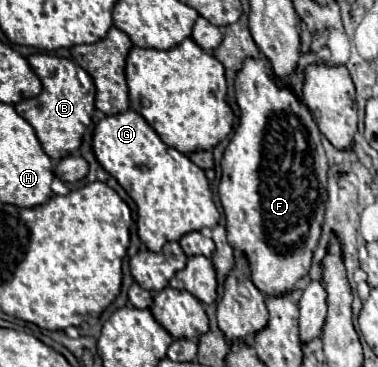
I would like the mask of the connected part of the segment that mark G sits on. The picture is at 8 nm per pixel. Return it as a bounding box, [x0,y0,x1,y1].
[93,110,219,252]

